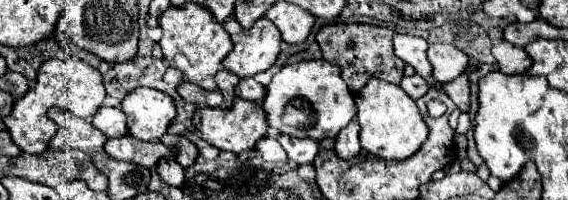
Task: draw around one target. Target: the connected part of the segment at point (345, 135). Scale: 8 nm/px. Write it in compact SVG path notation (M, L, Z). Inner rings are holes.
M353 118L345 130L341 130L335 138L335 152L337 156L341 156L343 160L351 160L359 154L361 144L359 144L359 122L357 118Z

